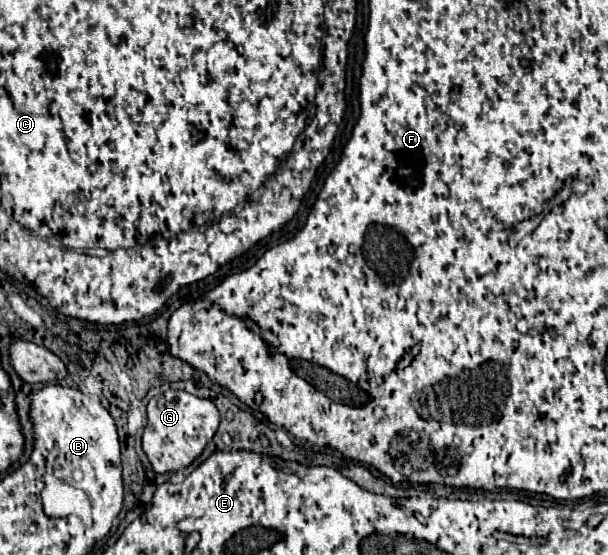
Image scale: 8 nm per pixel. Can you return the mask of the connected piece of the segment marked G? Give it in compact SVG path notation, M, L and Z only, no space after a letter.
M167 389L147 403L147 427L142 434L142 449L155 473L179 471L189 467L213 439L219 427L219 411L211 399L199 399L187 391Z

